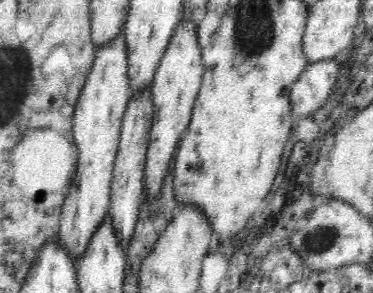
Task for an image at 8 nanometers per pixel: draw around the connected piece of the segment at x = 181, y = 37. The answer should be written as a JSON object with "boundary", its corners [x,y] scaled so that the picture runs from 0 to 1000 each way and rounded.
{"boundary":[[[483,65],[466,123],[456,133],[429,222],[418,239],[405,290],[408,345],[413,355],[410,430],[402,444],[402,488],[397,491],[389,567],[386,638],[394,679],[424,679],[434,645],[434,618],[450,590],[456,549],[475,522],[480,481],[507,430],[520,352],[542,290],[547,218],[542,218],[542,171],[531,150],[528,96],[507,72]]]}

